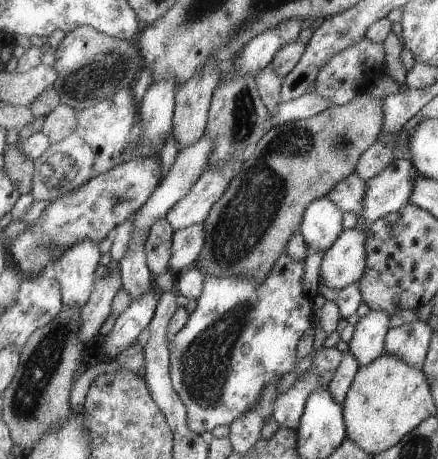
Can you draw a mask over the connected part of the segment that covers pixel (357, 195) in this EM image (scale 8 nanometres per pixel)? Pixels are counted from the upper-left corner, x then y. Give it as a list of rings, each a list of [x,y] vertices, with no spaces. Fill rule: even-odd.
[[[355,172],[353,175],[347,177],[347,179],[339,182],[331,190],[329,196],[336,204],[339,204],[339,207],[344,212],[347,211],[349,213],[355,213],[356,215],[362,215],[363,199],[366,189],[367,181]]]

